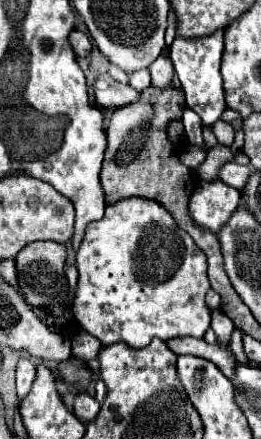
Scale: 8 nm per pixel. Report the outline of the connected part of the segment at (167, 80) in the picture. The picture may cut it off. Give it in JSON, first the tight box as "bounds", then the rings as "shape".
{"bounds":[149,56,173,88],"shape":[[[159,56],[149,66],[149,72],[151,72],[151,80],[153,80],[155,88],[173,86],[173,64],[171,64],[171,60],[167,56]]]}

